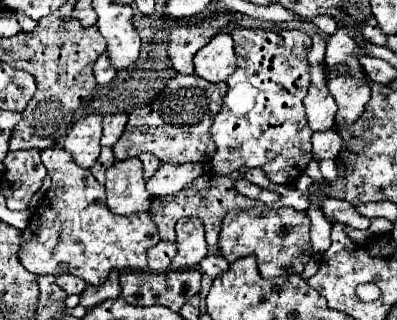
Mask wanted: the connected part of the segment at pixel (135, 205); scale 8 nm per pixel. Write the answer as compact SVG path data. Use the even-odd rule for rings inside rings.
M128 158L114 162L106 172L106 204L114 214L130 216L136 212L148 212L150 194L144 188L142 162Z

